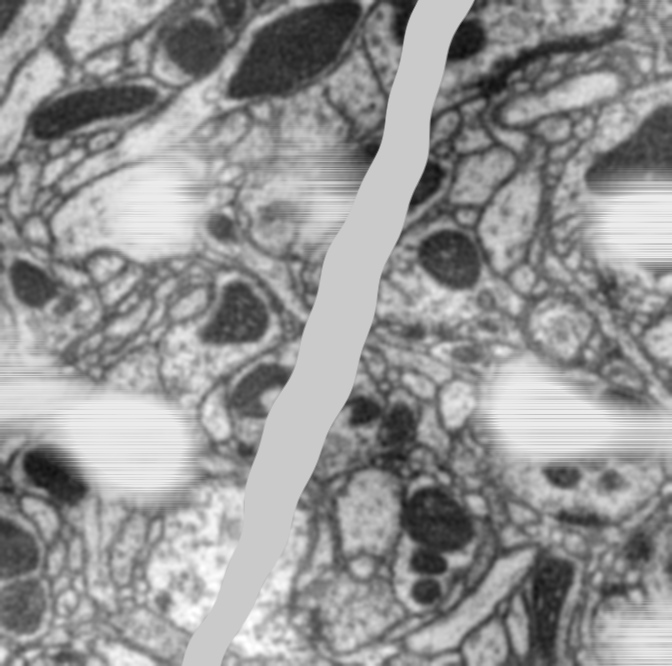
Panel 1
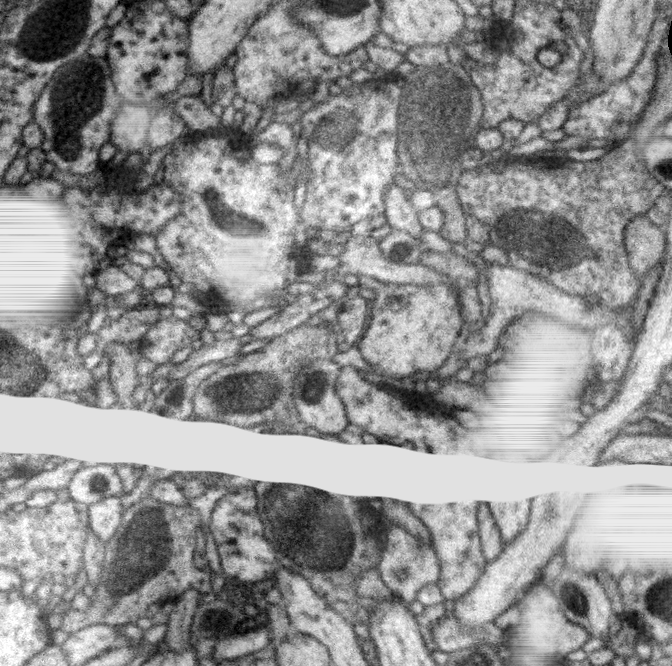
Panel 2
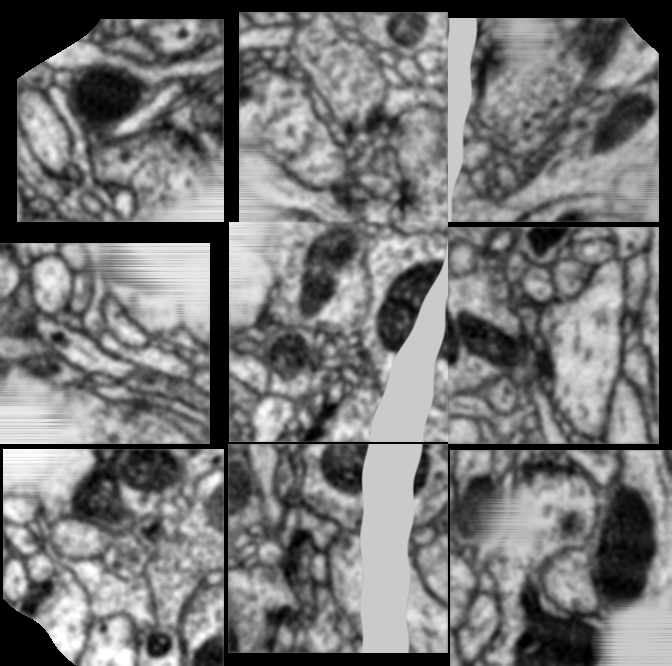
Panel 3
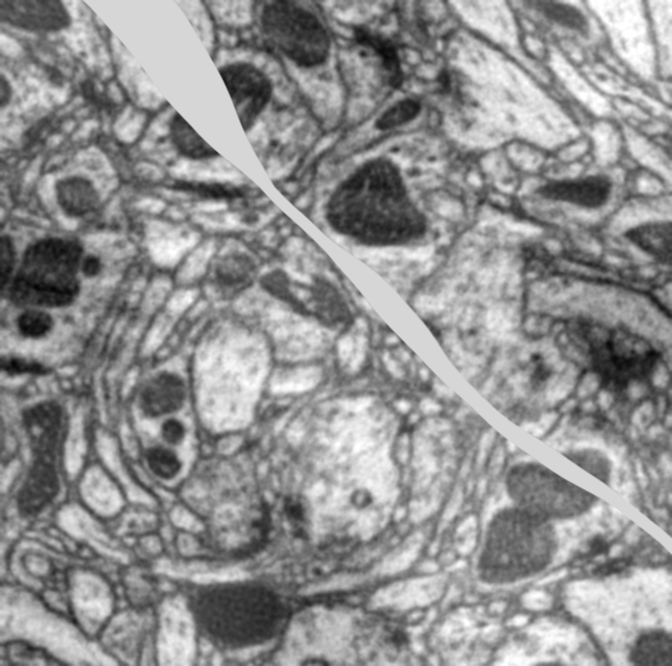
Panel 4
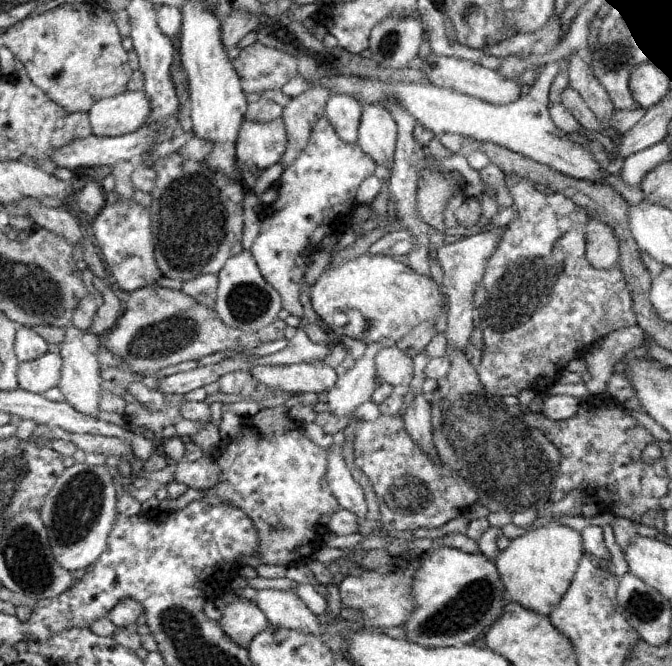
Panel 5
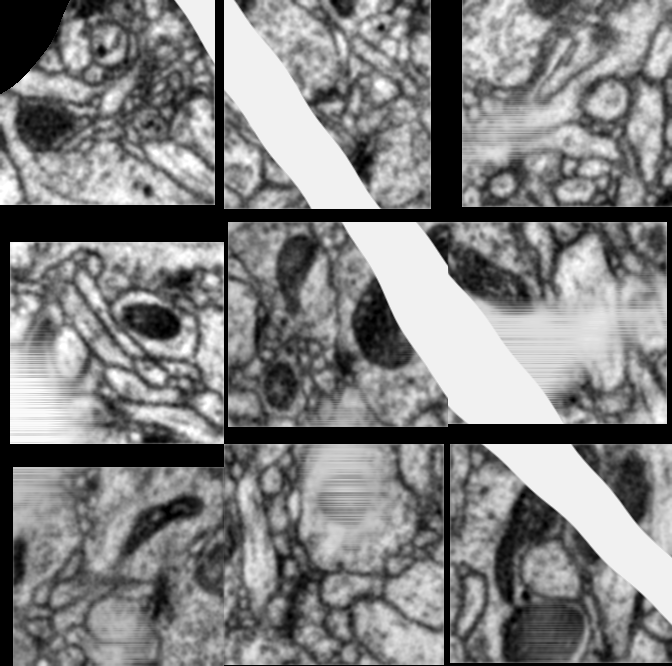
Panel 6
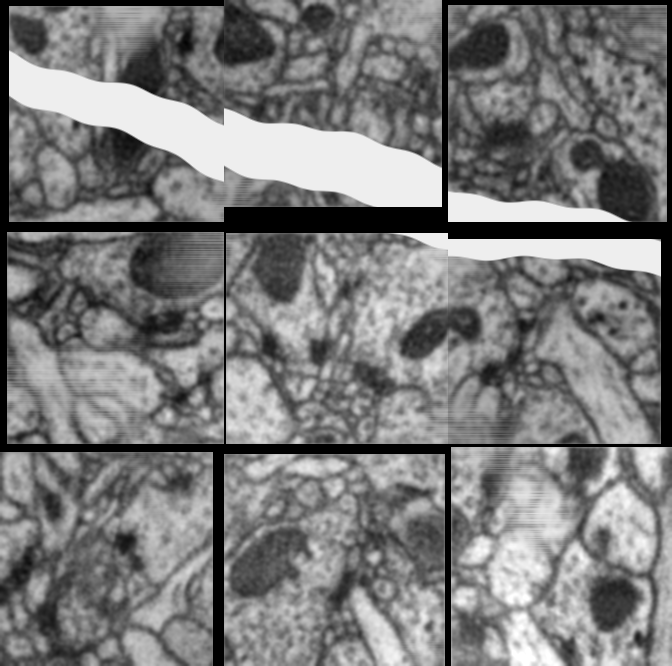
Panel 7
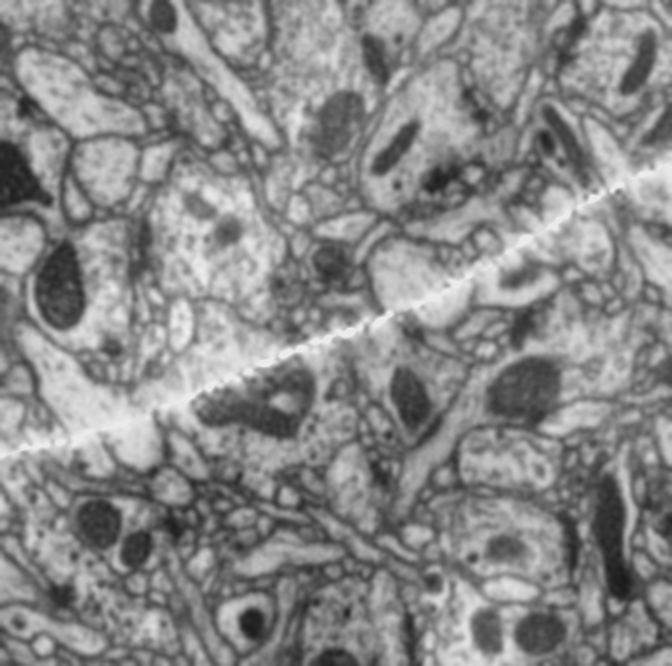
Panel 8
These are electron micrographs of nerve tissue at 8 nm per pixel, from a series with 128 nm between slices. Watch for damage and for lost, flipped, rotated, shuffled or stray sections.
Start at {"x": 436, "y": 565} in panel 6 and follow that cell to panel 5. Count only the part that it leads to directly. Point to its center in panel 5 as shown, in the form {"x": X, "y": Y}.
{"x": 538, "y": 566}

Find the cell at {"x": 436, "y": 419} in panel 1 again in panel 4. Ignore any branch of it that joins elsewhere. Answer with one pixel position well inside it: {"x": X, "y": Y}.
{"x": 163, "y": 324}

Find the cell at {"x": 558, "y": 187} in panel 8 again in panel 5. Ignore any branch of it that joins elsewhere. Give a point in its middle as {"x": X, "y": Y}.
{"x": 377, "y": 134}

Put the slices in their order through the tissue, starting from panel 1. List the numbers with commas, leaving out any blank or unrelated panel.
1, 4, 3, 6, 8, 7, 2, 5

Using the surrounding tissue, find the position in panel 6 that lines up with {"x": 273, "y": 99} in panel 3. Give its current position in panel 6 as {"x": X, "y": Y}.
{"x": 201, "y": 115}

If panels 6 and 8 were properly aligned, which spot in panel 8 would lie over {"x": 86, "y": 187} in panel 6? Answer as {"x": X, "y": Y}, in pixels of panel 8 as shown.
{"x": 613, "y": 342}

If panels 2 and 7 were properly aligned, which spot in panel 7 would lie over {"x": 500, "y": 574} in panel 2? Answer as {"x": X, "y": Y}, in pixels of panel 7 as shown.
{"x": 62, "y": 394}

